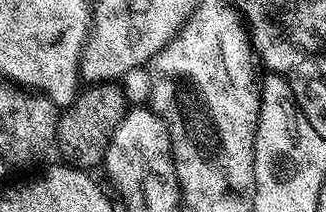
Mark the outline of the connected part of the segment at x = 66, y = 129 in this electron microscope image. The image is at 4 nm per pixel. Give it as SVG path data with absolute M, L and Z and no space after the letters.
M94 82L87 87L87 91L82 90L74 103L60 114L56 150L59 155L61 153L60 158L64 162L86 171L93 170L95 166L98 168L104 162L111 135L129 108L129 102L118 85L116 82Z

